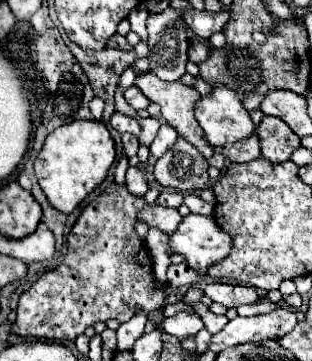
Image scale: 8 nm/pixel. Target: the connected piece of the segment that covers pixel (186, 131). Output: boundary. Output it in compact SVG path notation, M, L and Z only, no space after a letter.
M152 72L138 74L136 76L136 86L142 90L142 94L150 100L156 102L162 108L164 120L192 146L198 148L206 159L214 154L210 144L204 140L202 128L194 118L194 104L200 100L200 94L196 88L184 86L182 82L162 82L158 76Z

